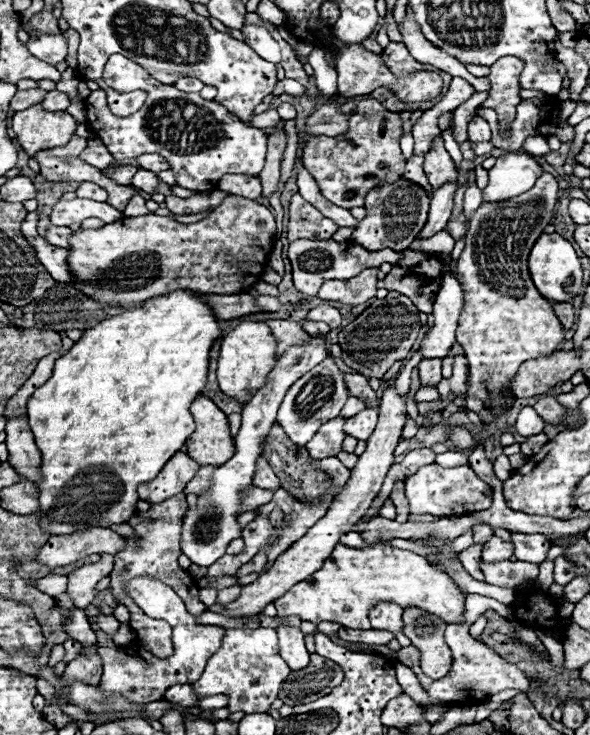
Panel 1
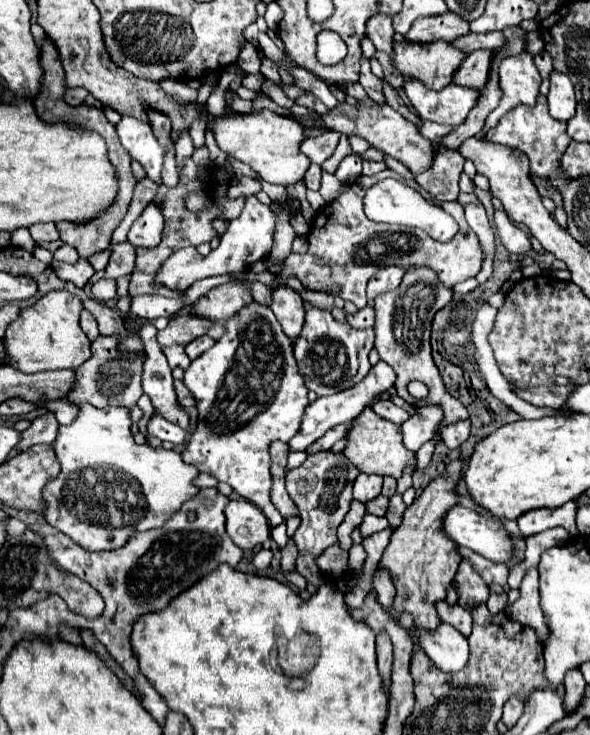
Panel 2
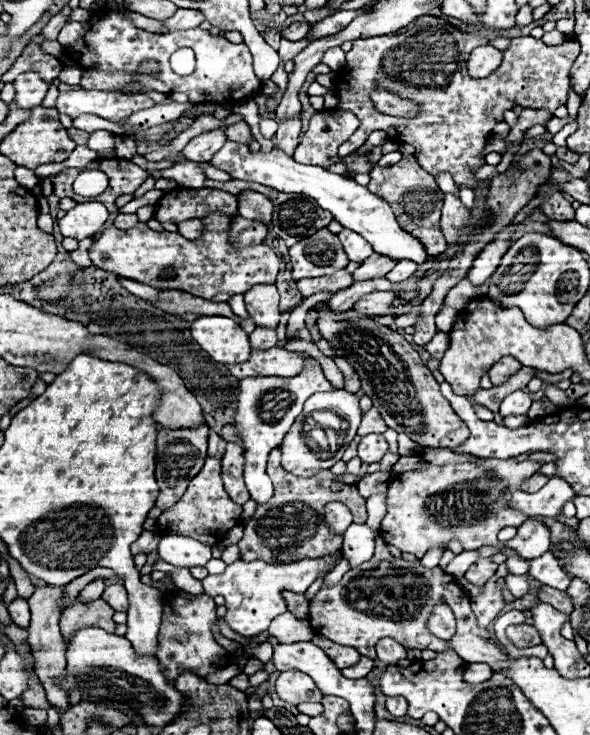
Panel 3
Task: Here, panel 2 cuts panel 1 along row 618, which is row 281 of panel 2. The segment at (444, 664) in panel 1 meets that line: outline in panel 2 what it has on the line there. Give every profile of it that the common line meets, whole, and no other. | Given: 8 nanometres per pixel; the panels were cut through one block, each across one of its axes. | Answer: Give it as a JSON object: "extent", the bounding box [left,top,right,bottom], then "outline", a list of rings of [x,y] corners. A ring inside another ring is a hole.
{"extent":[374,266,468,426],"outline":[[[416,266],[404,274],[404,280],[400,282],[398,288],[374,298],[376,350],[378,350],[380,358],[384,362],[388,362],[398,374],[398,380],[396,380],[398,396],[404,398],[410,406],[440,404],[444,408],[444,424],[446,426],[468,418],[468,410],[462,406],[462,402],[458,402],[456,398],[452,398],[448,394],[448,390],[442,384],[442,378],[438,374],[438,368],[430,356],[432,318],[438,310],[442,310],[448,302],[452,302],[452,296],[454,296],[452,290],[448,286],[442,286],[442,282],[438,282],[438,274],[434,274],[426,266]],[[412,380],[420,380],[428,386],[428,396],[424,400],[416,400],[408,394],[406,384]]]}

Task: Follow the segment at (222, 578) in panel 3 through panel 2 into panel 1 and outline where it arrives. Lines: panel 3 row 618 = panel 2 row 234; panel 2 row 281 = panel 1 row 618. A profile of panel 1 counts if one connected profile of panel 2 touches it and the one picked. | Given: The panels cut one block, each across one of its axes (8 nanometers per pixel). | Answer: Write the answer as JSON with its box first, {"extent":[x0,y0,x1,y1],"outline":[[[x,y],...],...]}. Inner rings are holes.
{"extent":[98,578,226,704],"outline":[[[134,578],[130,584],[126,584],[126,594],[146,612],[154,614],[158,620],[166,620],[174,628],[174,656],[162,660],[152,656],[148,650],[140,650],[140,646],[126,646],[126,648],[100,648],[98,654],[104,662],[104,674],[100,680],[102,690],[106,692],[118,692],[130,700],[138,700],[138,704],[148,704],[162,700],[162,692],[170,688],[170,684],[192,684],[202,674],[202,668],[206,666],[206,660],[218,652],[222,646],[222,638],[226,634],[220,626],[200,624],[196,622],[196,616],[192,616],[184,602],[176,596],[176,592],[154,578]]]}

